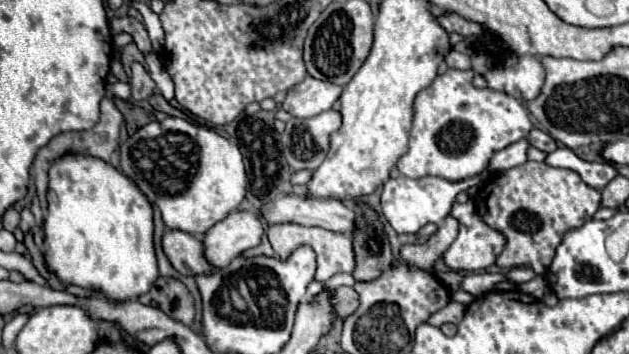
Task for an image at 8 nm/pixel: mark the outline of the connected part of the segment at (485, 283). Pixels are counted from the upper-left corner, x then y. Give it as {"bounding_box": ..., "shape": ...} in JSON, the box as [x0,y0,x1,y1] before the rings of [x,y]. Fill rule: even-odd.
{"bounding_box":[461,273,507,297],"shape":[[[471,273],[471,275],[465,275],[463,277],[461,289],[467,291],[467,293],[471,293],[473,297],[479,297],[483,293],[493,291],[495,283],[501,281],[507,281],[503,273]]]}

